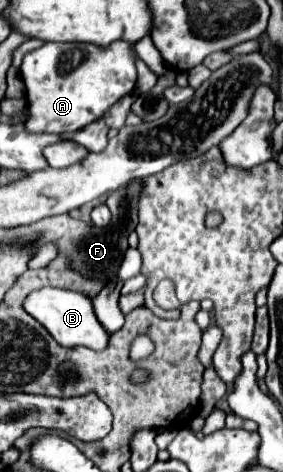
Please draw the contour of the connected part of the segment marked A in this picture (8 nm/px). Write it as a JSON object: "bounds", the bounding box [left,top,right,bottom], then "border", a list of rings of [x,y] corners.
{"bounds":[19,41,137,135],"border":[[[121,41],[111,43],[109,47],[93,47],[91,43],[45,43],[43,47],[39,47],[39,49],[31,51],[31,53],[27,53],[27,55],[23,57],[23,65],[21,65],[19,71],[21,71],[21,79],[23,79],[23,83],[25,83],[25,89],[27,89],[27,111],[29,111],[29,117],[27,117],[27,121],[25,121],[25,129],[27,129],[29,133],[59,133],[59,135],[61,135],[61,133],[75,133],[75,131],[87,127],[89,123],[101,119],[103,113],[105,113],[115,101],[119,101],[121,97],[125,97],[127,93],[131,93],[131,91],[135,89],[135,79],[137,79],[135,53],[133,53],[133,49],[131,49],[127,43],[121,43]]]}

